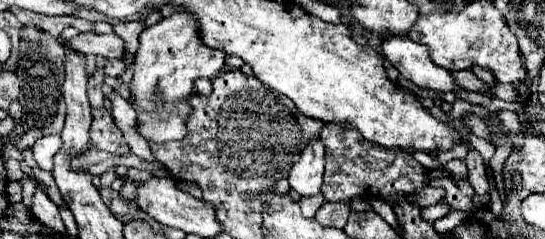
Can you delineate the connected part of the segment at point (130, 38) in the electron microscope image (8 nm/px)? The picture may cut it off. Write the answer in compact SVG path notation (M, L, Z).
M119 22L113 26L113 32L125 42L125 58L123 58L123 64L125 66L131 66L131 58L137 50L137 44L139 44L139 34L143 32L143 22Z

